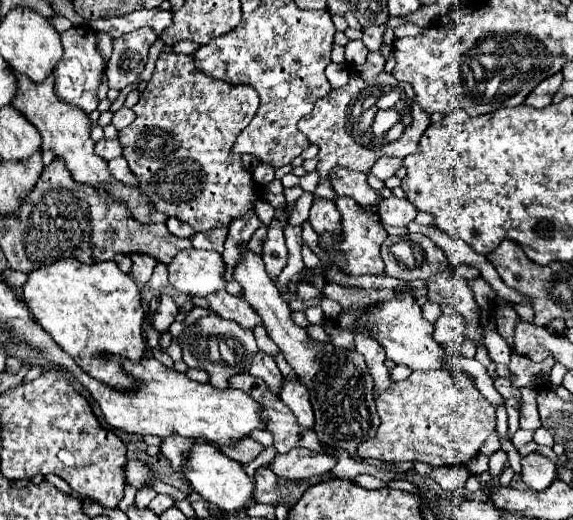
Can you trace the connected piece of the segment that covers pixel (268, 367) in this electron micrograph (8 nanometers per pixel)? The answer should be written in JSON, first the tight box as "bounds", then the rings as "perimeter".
{"bounds":[249,352,285,396],"perimeter":[[[257,352],[257,356],[253,358],[253,364],[251,364],[251,368],[249,368],[249,374],[263,378],[265,384],[269,386],[269,390],[279,396],[285,378],[283,378],[283,374],[279,372],[273,356],[269,356],[269,354],[265,354],[265,352]]]}

